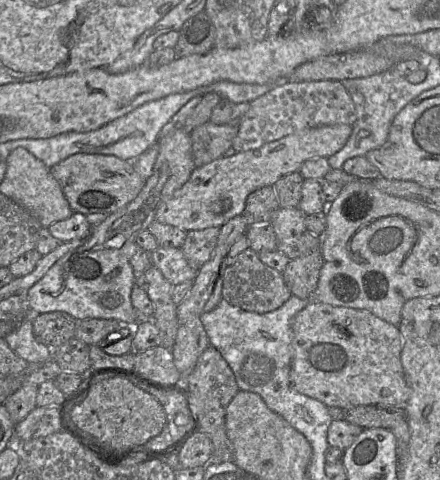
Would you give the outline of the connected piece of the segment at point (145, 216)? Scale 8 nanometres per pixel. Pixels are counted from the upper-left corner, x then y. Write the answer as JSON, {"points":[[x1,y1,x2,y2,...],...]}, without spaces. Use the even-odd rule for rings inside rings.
{"points":[[183,128,161,136,156,146,159,154,153,167,153,174,146,180,137,197,124,208,107,215,100,225,92,227,81,246,59,258,45,275,30,288,28,303,33,314,65,312,76,321,114,319,126,327,135,327,138,322,142,322,139,321,139,313,131,303,131,291,135,286,135,275,129,261,133,253,132,242,139,232,147,230,148,226,155,221,155,213,159,205,179,190,189,180,196,168,192,155,191,136]]}

